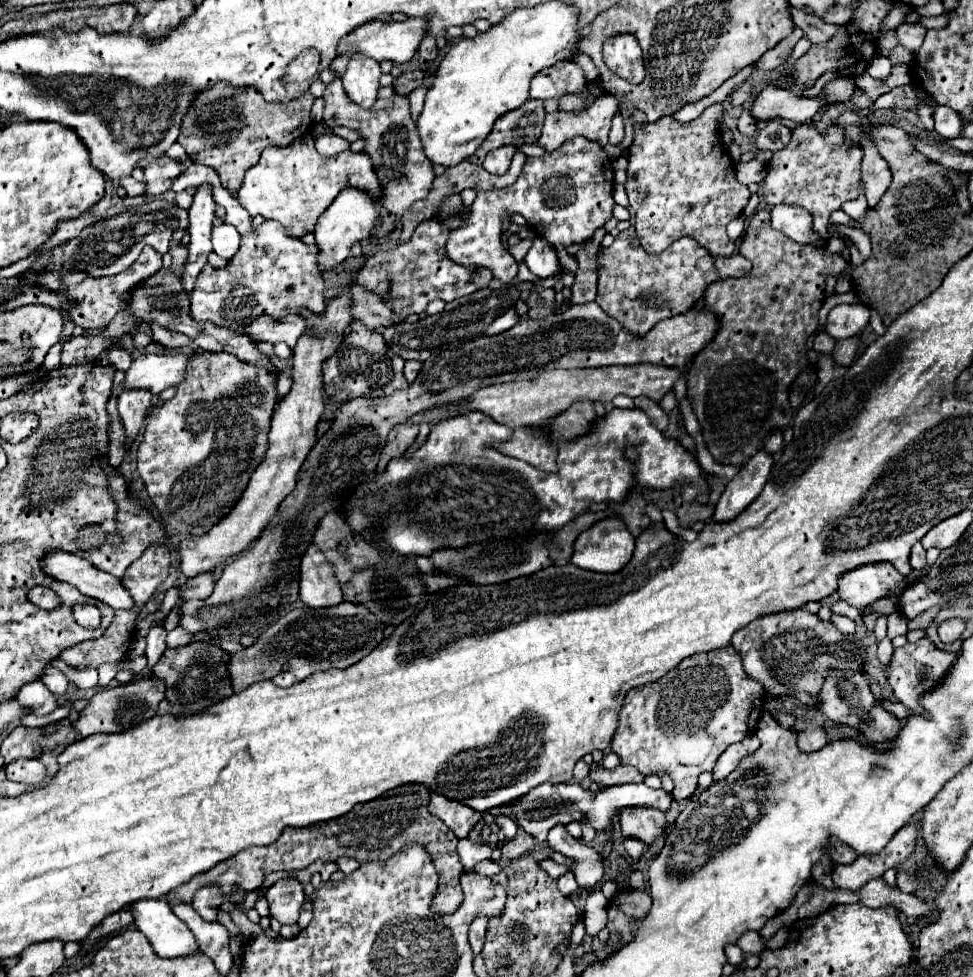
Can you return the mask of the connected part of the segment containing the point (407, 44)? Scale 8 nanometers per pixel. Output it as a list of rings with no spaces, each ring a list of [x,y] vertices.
[[[411,18],[405,20],[405,22],[371,20],[371,22],[365,22],[365,24],[357,26],[355,30],[351,30],[349,34],[345,34],[339,40],[337,56],[349,56],[349,58],[365,56],[365,58],[373,58],[377,62],[391,60],[395,64],[403,64],[403,62],[413,58],[413,54],[417,52],[423,36],[425,36],[425,20],[411,20]]]

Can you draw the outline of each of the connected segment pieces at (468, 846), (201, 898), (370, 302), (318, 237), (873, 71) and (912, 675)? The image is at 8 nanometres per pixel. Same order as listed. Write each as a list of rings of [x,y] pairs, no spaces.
[[[459,840],[457,854],[461,858],[461,864],[465,872],[475,872],[475,864],[479,864],[485,858],[491,858],[491,846],[489,844],[475,844],[471,840]]]
[[[203,886],[193,896],[193,908],[207,922],[215,920],[221,902],[223,902],[223,898],[221,898],[221,890],[217,886]]]
[[[353,284],[353,318],[361,320],[371,330],[395,324],[393,310],[381,300],[381,296],[359,284]]]
[[[345,186],[341,190],[341,194],[333,200],[329,210],[325,214],[321,214],[315,224],[315,242],[319,246],[321,270],[337,268],[349,256],[349,250],[355,242],[369,238],[375,230],[375,222],[377,222],[379,214],[381,214],[379,208],[375,206],[375,202],[371,200],[371,196],[367,192],[353,188],[353,186]]]
[[[877,56],[875,58],[875,62],[871,64],[871,68],[869,68],[869,74],[877,80],[877,82],[885,82],[889,76],[891,76],[892,64],[889,58],[885,58],[885,56]]]
[[[921,638],[915,644],[907,642],[903,648],[895,648],[891,656],[891,662],[887,666],[887,684],[893,688],[895,698],[903,706],[907,706],[911,712],[921,712],[921,706],[917,704],[917,696],[921,696],[921,690],[927,692],[933,684],[937,684],[937,680],[941,680],[941,676],[947,672],[953,660],[955,660],[953,652],[935,648],[927,638]]]

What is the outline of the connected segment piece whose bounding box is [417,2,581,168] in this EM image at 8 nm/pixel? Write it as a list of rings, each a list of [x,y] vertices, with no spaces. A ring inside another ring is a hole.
[[[549,2],[537,8],[519,8],[489,32],[453,44],[433,76],[417,120],[423,152],[431,164],[447,168],[469,158],[483,144],[495,120],[529,98],[531,76],[557,60],[571,60],[579,38],[577,10]]]

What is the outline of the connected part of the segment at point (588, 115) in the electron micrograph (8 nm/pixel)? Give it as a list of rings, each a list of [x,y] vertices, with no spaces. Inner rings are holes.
[[[603,94],[581,112],[557,110],[553,114],[547,114],[543,132],[539,136],[539,146],[543,146],[547,152],[553,152],[565,140],[575,136],[585,136],[605,146],[611,128],[611,118],[619,112],[617,106],[619,106],[617,98]]]

